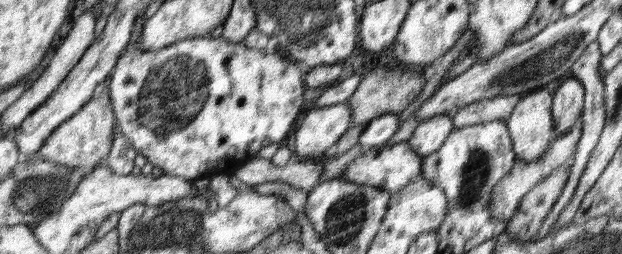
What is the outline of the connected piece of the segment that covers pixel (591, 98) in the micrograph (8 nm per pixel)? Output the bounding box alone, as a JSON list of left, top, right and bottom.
[538,42,606,237]

